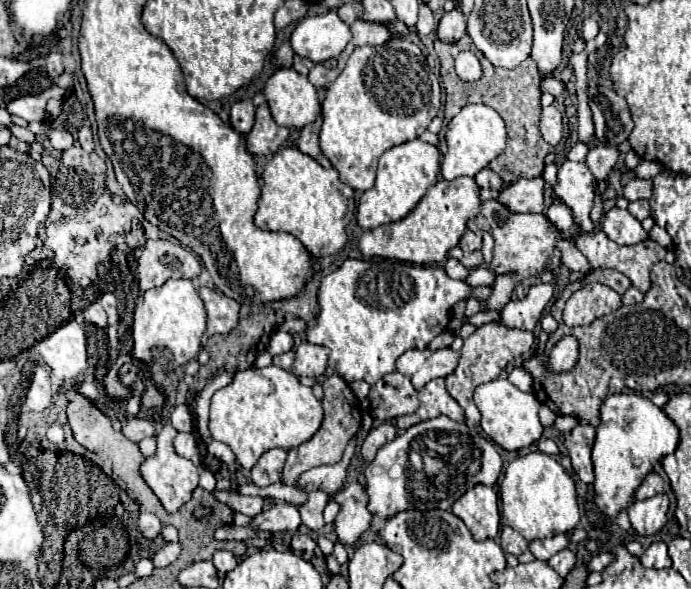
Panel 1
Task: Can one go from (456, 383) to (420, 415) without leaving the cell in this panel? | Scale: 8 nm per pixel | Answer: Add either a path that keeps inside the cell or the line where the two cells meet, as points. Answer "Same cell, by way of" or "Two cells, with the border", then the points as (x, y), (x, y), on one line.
Two cells, with the border (445, 379), (447, 392), (457, 400), (459, 406), (465, 411), (465, 421)

